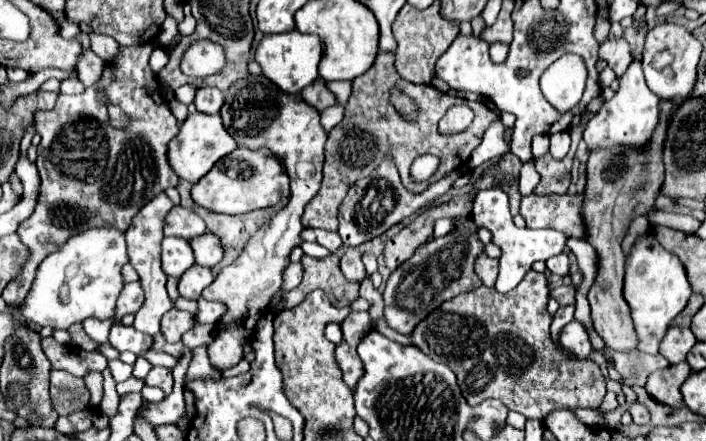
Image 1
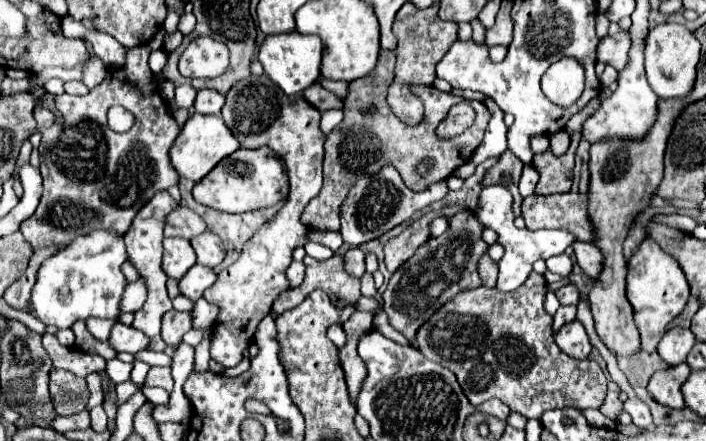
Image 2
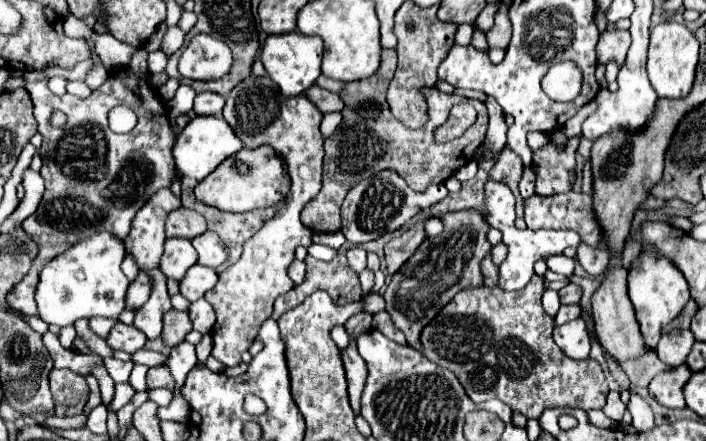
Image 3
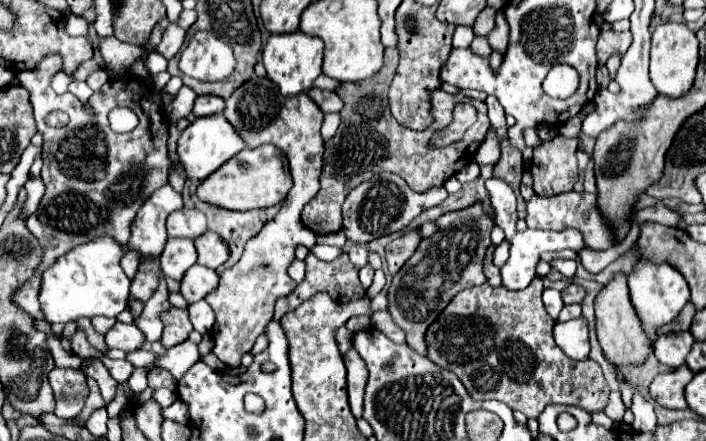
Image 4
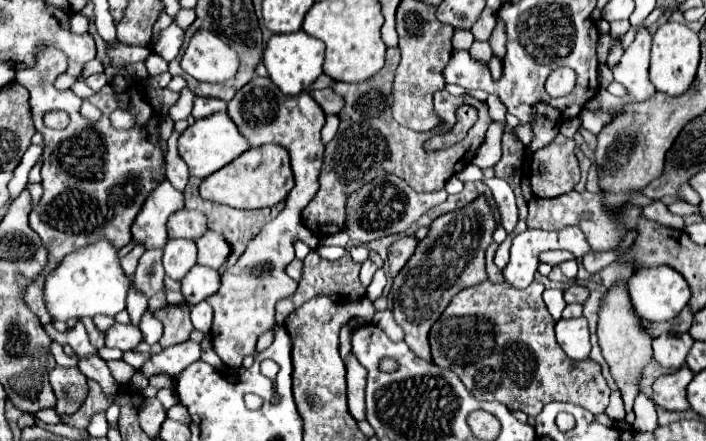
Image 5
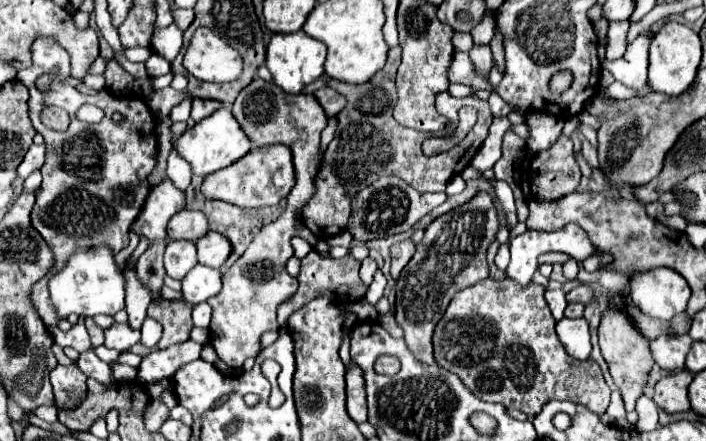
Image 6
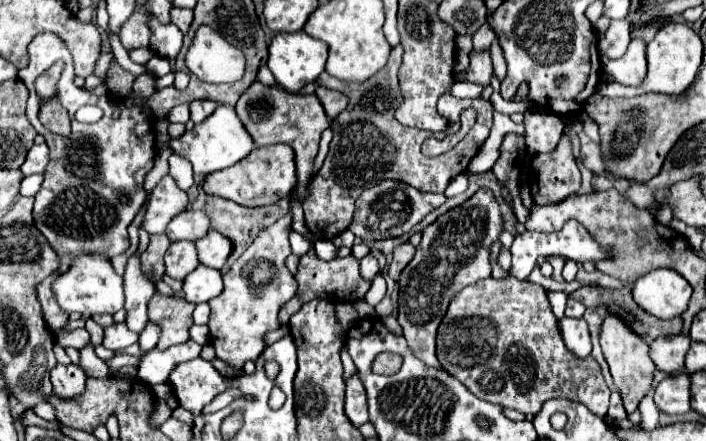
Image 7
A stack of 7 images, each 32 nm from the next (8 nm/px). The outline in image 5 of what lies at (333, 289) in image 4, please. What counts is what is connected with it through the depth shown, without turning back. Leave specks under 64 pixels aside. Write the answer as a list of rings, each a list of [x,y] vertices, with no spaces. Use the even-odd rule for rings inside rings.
[[[310,250],[310,254],[304,258],[304,270],[302,270],[302,278],[300,278],[300,284],[298,284],[298,290],[294,292],[294,296],[290,298],[284,298],[280,300],[280,304],[276,306],[276,322],[280,326],[284,326],[284,320],[290,312],[294,312],[296,308],[300,308],[304,302],[308,302],[310,298],[318,296],[318,294],[324,294],[328,296],[330,300],[338,302],[338,304],[348,304],[348,302],[354,302],[354,300],[360,300],[364,294],[366,294],[366,288],[360,284],[358,280],[358,264],[352,260],[350,254],[342,256],[340,260],[324,260],[320,258],[314,250]]]

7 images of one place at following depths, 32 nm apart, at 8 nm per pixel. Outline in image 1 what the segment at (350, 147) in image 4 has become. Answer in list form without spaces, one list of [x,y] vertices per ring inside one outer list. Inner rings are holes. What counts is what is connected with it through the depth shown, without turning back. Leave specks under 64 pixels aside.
[[[378,52],[376,64],[356,78],[352,82],[352,94],[348,98],[346,110],[344,110],[344,120],[332,128],[326,140],[326,162],[324,162],[324,178],[322,178],[322,188],[320,192],[308,202],[304,214],[302,214],[302,224],[306,228],[324,228],[324,230],[336,230],[336,210],[342,204],[344,196],[348,194],[348,188],[362,178],[362,174],[368,176],[370,170],[376,170],[378,164],[384,160],[384,156],[392,156],[394,164],[400,172],[402,184],[410,192],[424,192],[432,182],[444,178],[452,170],[458,170],[462,164],[468,162],[472,150],[482,142],[482,136],[490,122],[496,118],[492,110],[488,110],[482,102],[468,102],[468,106],[474,110],[476,118],[470,128],[466,128],[462,134],[454,136],[442,136],[438,134],[438,122],[446,114],[446,110],[452,106],[452,96],[436,90],[434,86],[418,86],[418,84],[404,84],[400,76],[396,76],[394,70],[394,54],[392,52]],[[398,86],[404,90],[408,96],[418,100],[420,114],[416,120],[408,120],[394,112],[392,104],[388,102],[390,98],[390,88]],[[424,154],[434,154],[438,156],[440,164],[436,172],[426,180],[426,182],[414,182],[410,178],[410,166],[418,156]]]

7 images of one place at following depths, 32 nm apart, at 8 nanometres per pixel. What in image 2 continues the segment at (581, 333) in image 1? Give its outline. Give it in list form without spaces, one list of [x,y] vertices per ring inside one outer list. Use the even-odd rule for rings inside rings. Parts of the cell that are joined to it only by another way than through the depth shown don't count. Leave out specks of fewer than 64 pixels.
[[[578,320],[564,324],[556,334],[554,334],[556,344],[560,350],[572,358],[588,358],[590,354],[590,340],[584,330],[584,326],[578,326]]]

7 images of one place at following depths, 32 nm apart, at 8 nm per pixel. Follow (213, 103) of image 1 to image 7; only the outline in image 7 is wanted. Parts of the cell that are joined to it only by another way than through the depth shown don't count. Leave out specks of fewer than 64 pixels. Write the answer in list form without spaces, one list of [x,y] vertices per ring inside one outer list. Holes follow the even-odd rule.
[[[194,100],[190,104],[190,120],[194,124],[200,124],[204,118],[208,118],[212,112],[216,110],[216,104],[212,104],[210,100]]]

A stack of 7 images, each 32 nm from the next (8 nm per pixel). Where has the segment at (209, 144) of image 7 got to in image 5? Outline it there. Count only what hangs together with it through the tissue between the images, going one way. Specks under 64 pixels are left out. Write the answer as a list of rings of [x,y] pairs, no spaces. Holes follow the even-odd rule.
[[[220,110],[208,118],[196,120],[178,138],[178,152],[180,152],[182,160],[188,164],[190,174],[198,176],[198,178],[206,178],[212,172],[224,168],[234,158],[238,158],[242,152],[246,152],[248,148],[250,148],[248,140],[240,134],[238,126],[232,122],[232,118],[228,116],[226,110]]]

